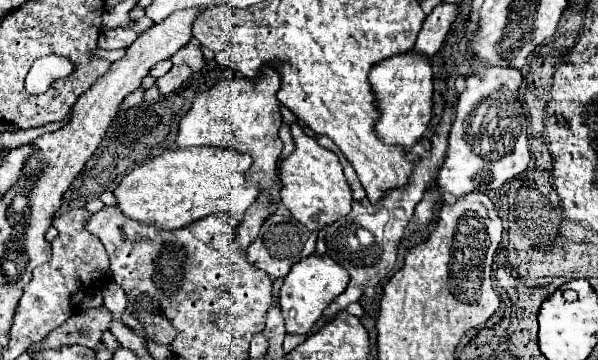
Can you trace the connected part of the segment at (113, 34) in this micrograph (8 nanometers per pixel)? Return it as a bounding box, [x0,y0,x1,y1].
[99,16,153,50]

